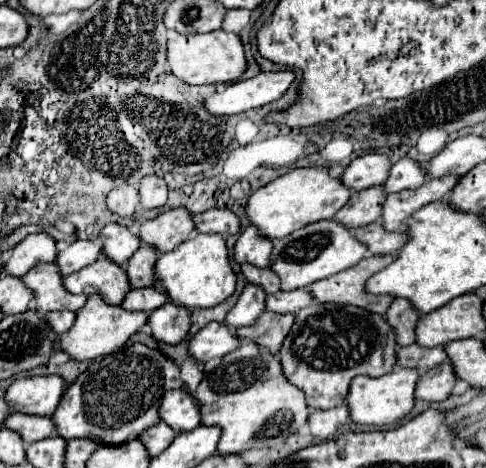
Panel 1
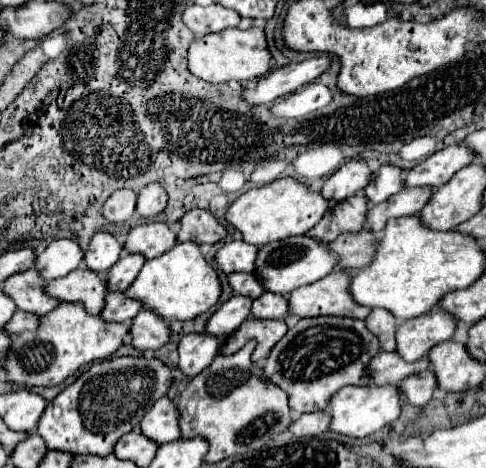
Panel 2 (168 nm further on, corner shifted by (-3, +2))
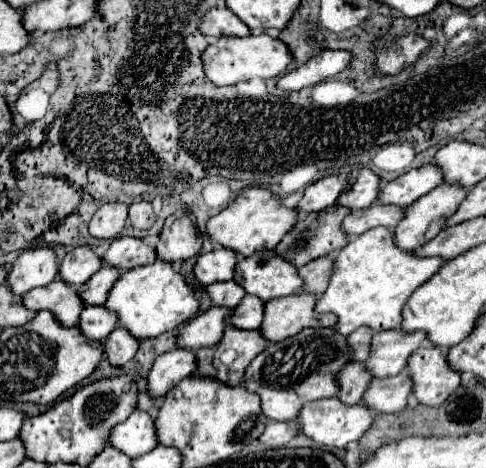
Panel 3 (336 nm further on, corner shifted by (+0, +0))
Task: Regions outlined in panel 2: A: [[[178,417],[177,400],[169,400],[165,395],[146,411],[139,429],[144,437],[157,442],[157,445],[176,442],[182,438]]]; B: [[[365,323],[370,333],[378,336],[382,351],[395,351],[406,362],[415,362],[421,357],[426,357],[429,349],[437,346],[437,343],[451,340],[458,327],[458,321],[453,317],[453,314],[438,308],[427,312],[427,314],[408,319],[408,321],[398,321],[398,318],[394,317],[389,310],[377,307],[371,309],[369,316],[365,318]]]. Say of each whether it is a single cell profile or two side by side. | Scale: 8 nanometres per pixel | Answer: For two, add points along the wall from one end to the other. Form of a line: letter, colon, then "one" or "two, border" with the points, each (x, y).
A: one
B: two, border (398, 321), (393, 335), (395, 350)

